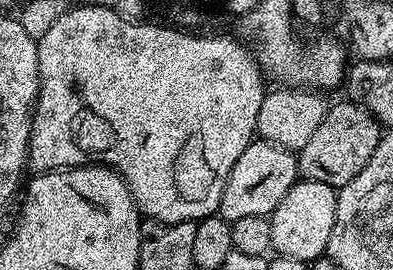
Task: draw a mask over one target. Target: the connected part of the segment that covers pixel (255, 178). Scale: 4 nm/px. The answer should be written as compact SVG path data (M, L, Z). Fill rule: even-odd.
M255 138L239 154L221 195L220 215L232 222L247 216L269 216L299 179L299 160L290 149L264 138Z

